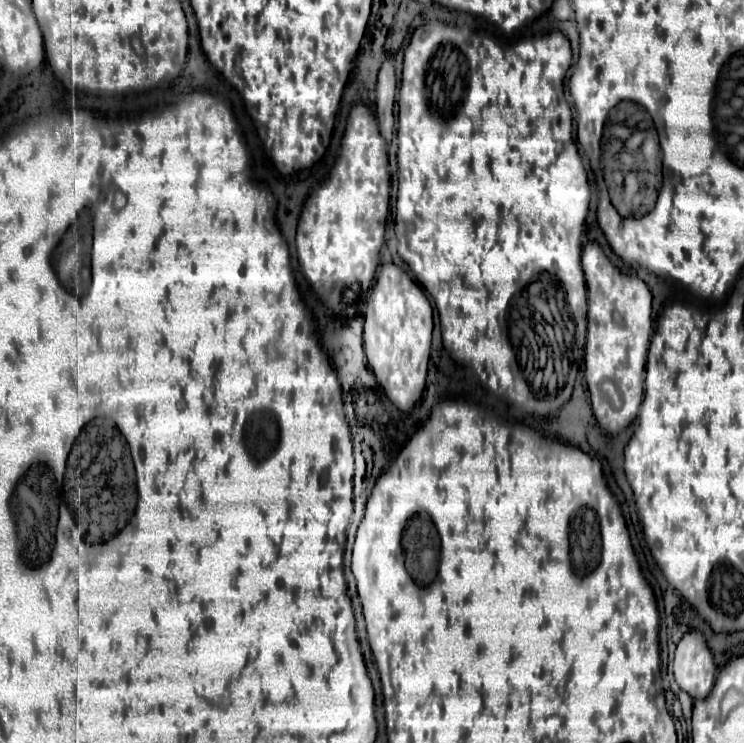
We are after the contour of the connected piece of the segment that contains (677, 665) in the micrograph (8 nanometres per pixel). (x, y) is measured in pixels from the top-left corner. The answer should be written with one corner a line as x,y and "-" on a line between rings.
688,631
674,653
674,679
692,699
708,697
716,675
714,655
702,631

